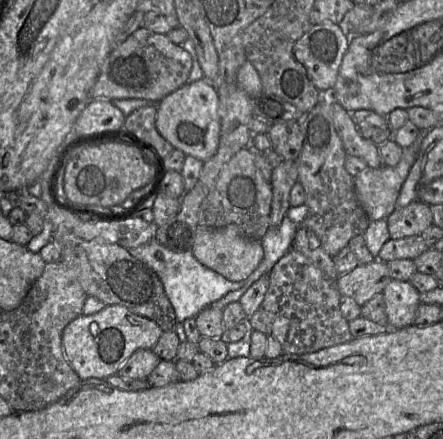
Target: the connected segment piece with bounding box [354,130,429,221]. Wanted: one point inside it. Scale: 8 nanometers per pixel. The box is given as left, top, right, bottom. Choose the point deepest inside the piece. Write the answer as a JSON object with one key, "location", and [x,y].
{"location":[377,189]}

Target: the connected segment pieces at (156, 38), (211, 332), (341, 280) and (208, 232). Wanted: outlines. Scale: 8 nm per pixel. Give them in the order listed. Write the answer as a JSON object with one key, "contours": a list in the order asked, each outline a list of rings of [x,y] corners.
{"contours":[[[[140,27],[115,46],[106,58],[92,89],[92,98],[139,98],[160,102],[187,83],[191,69],[191,55],[181,45],[173,43],[166,34]]],[[[206,308],[195,318],[188,318],[183,322],[187,341],[197,345],[200,338],[222,338],[224,333],[223,310]]],[[[375,259],[339,275],[336,284],[342,296],[350,297],[362,306],[376,294],[382,293],[391,279],[387,263]]],[[[235,224],[222,228],[198,226],[192,253],[202,265],[234,282],[245,281],[258,267],[264,256],[262,242],[246,238]]]]}

